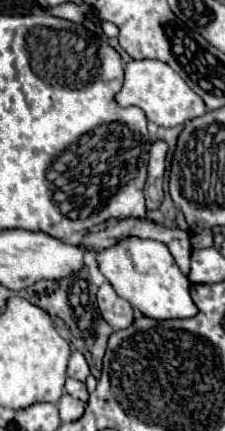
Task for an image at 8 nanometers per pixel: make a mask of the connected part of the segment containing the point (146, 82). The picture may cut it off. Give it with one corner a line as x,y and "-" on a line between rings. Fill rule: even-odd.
156,59
130,61
126,65
124,87
116,95
116,101
120,107
130,107
130,105
140,107
146,113
148,121
154,121
160,127
174,127
206,113
206,105
202,97
198,97
172,67

